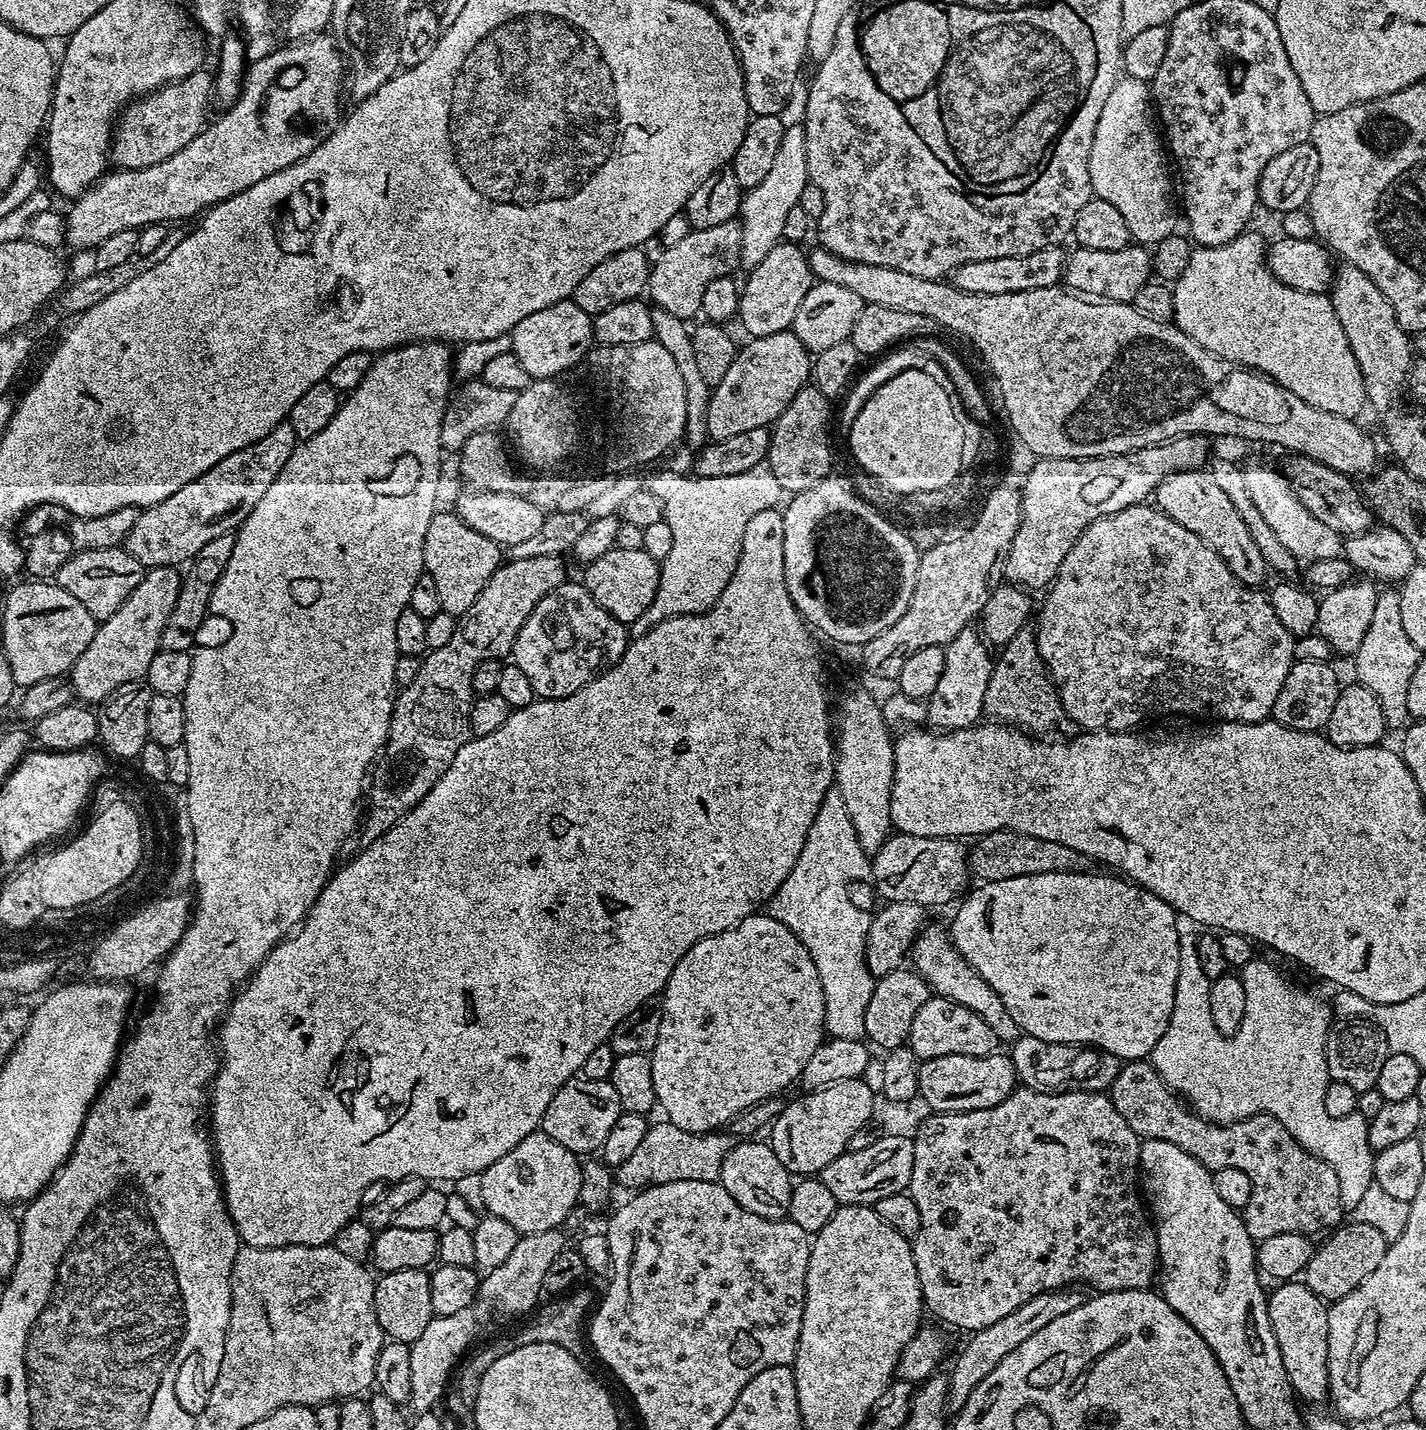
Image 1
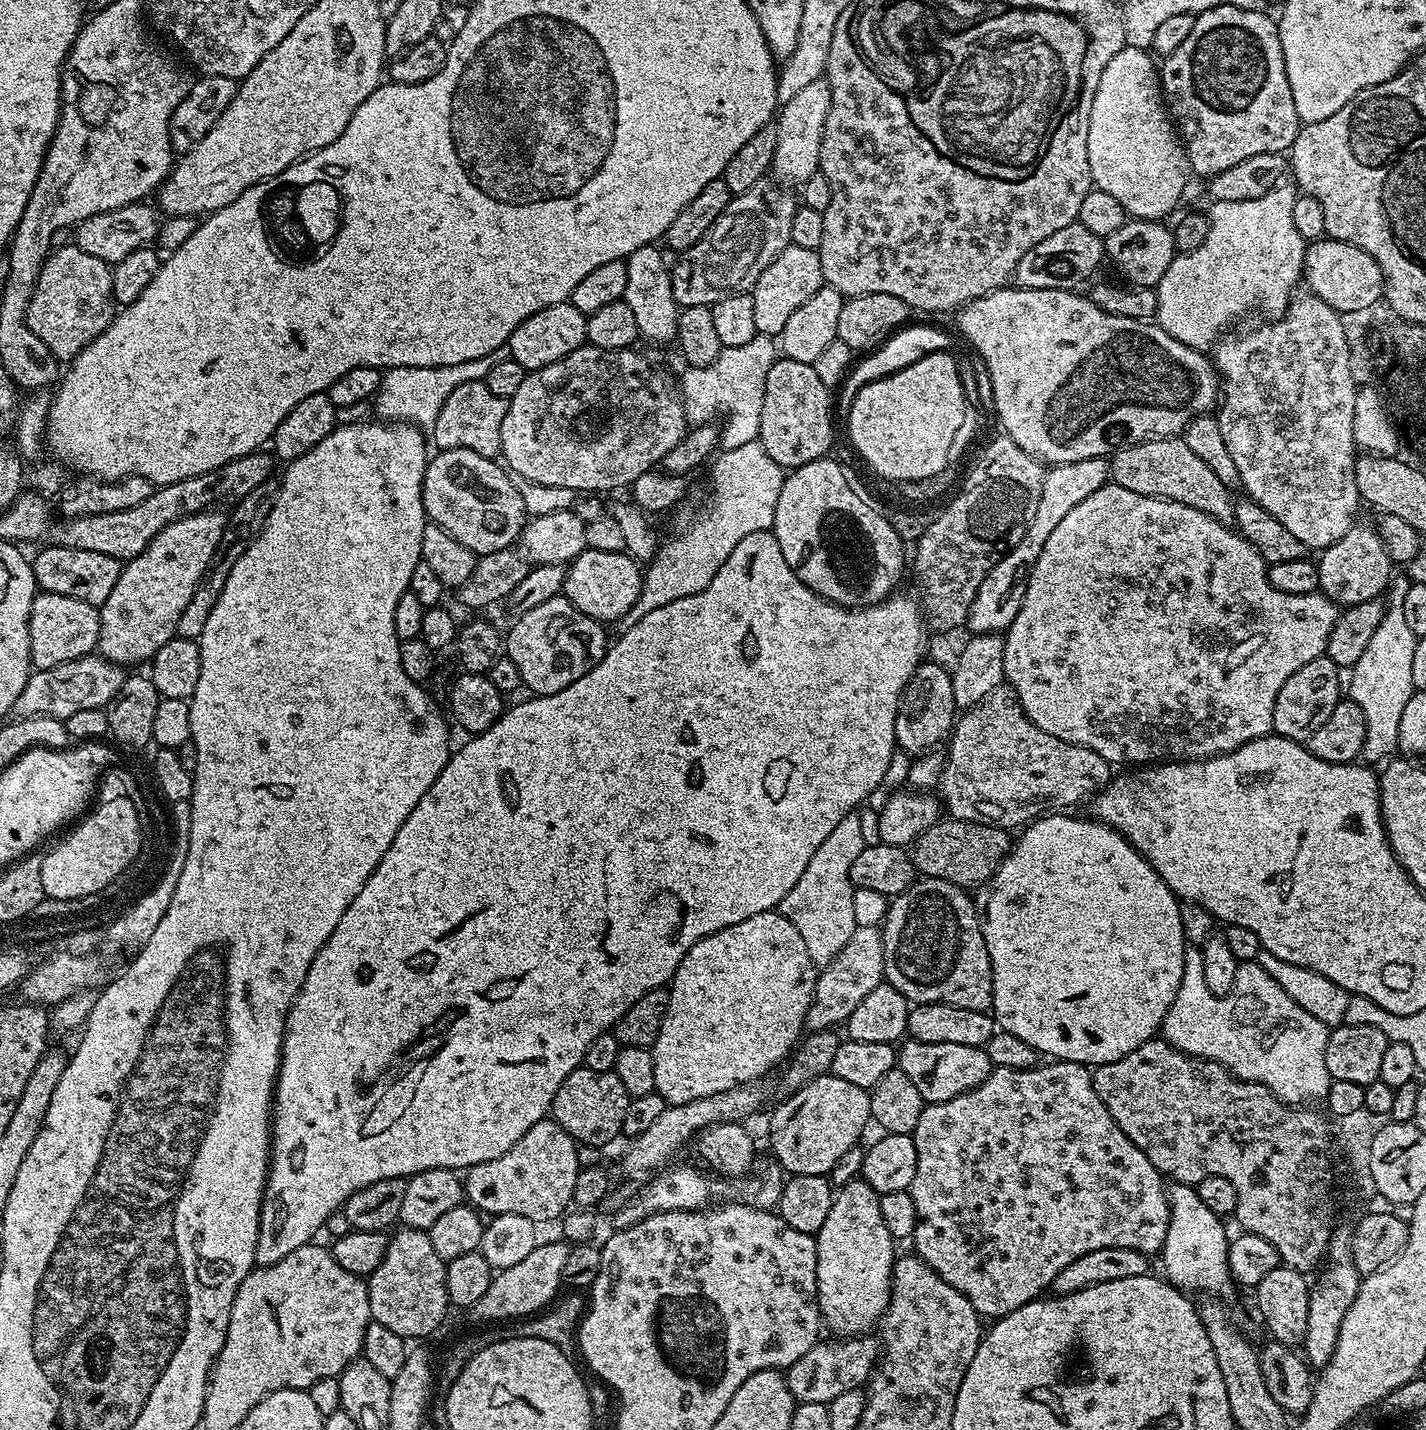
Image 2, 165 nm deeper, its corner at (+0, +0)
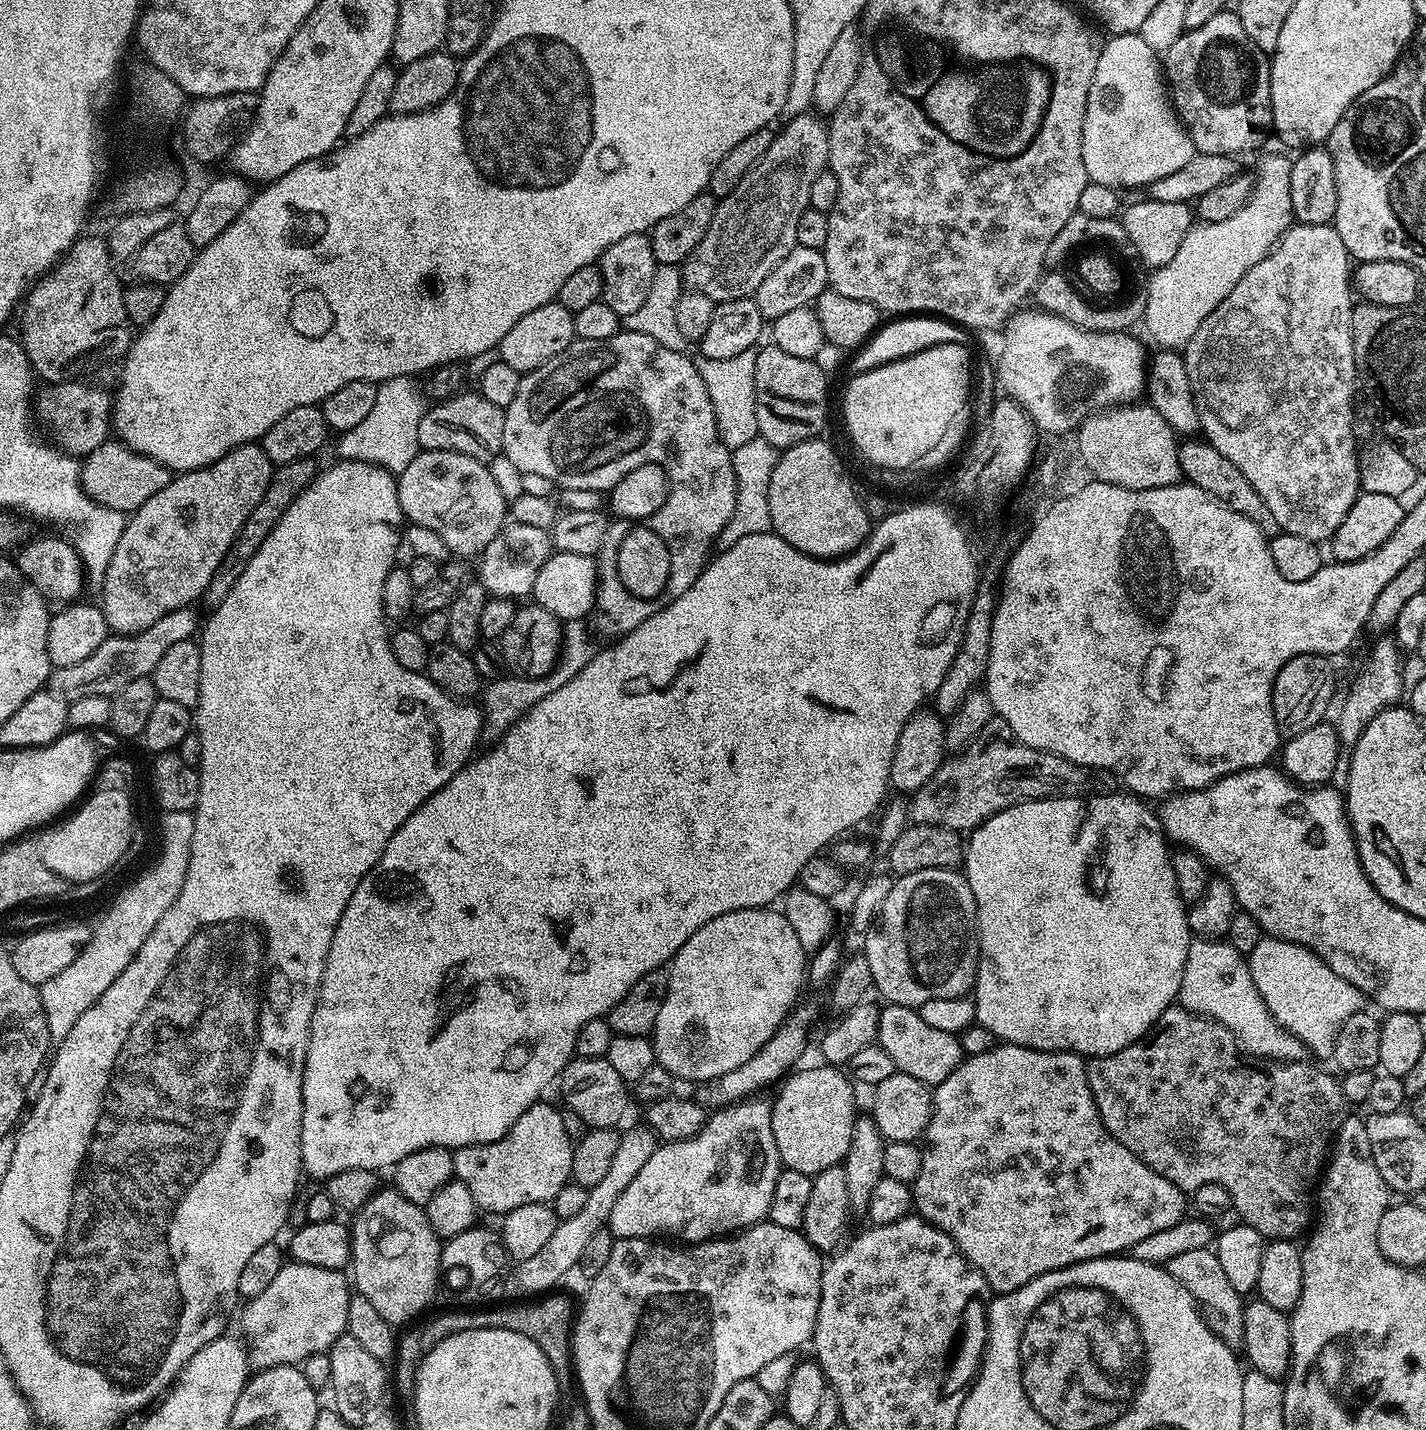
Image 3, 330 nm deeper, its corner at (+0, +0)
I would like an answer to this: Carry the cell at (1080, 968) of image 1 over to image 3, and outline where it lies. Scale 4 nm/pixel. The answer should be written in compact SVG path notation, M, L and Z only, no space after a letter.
M1120 790L1092 794L1087 798L1051 796L1049 800L1024 800L972 829L966 840L962 874L968 879L976 899L976 938L980 941L980 962L976 966L974 989L976 1023L986 1026L997 1041L1043 1052L1074 1052L1085 1058L1109 1056L1142 1039L1154 1022L1162 1018L1164 1011L1177 1003L1182 970L1186 970L1186 954L1194 933L1188 926L1188 908L1178 894L1172 852L1164 827L1160 825L1159 815L1147 806L1143 799Z

